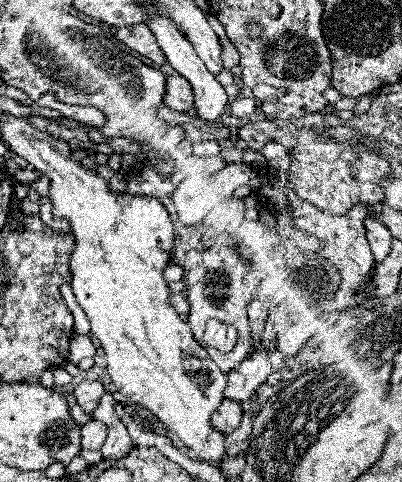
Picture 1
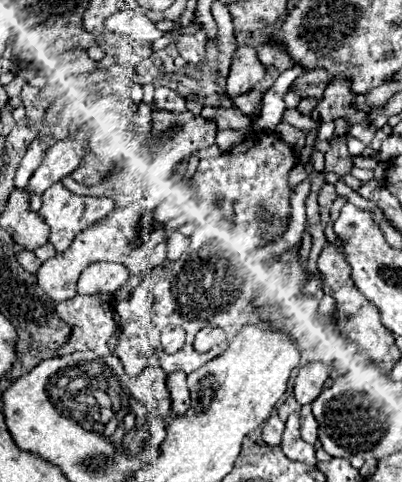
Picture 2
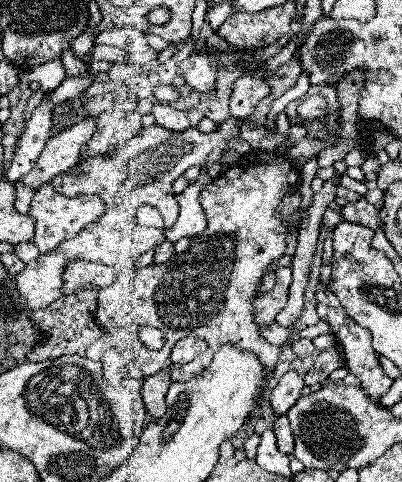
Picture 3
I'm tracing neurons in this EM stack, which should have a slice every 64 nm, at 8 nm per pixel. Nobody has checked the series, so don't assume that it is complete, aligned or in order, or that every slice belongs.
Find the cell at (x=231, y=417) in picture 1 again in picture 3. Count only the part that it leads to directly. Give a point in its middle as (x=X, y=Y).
(x=154, y=389)

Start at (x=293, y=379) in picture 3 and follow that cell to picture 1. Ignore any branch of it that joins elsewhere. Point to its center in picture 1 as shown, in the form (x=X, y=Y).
(x=86, y=394)

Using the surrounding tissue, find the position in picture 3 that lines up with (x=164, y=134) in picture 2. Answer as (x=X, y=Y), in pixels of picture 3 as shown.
(x=161, y=153)

